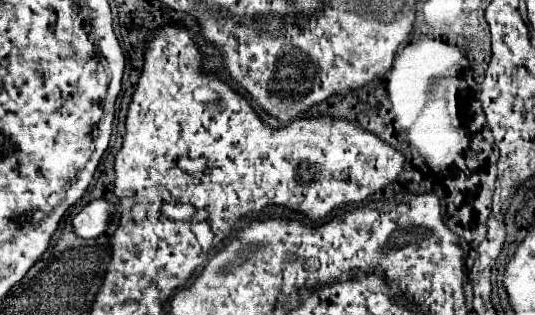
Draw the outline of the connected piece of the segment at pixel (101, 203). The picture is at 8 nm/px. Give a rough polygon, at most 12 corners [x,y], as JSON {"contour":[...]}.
{"contour":[[90,201],[76,217],[74,231],[96,239],[108,229],[114,205]]}

